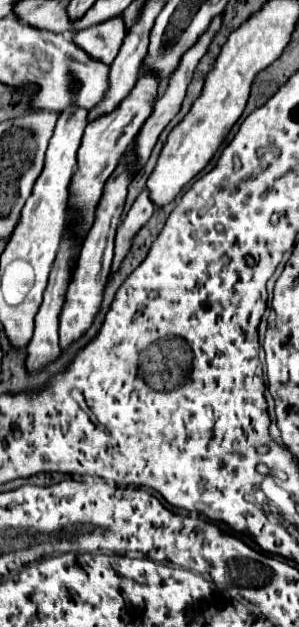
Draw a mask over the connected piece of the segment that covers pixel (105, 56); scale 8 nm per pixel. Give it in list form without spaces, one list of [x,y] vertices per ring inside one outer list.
[[[112,17],[112,21],[102,21],[100,25],[92,25],[80,33],[74,33],[72,41],[90,57],[102,63],[112,63],[122,45],[124,35],[126,29],[122,17]]]

